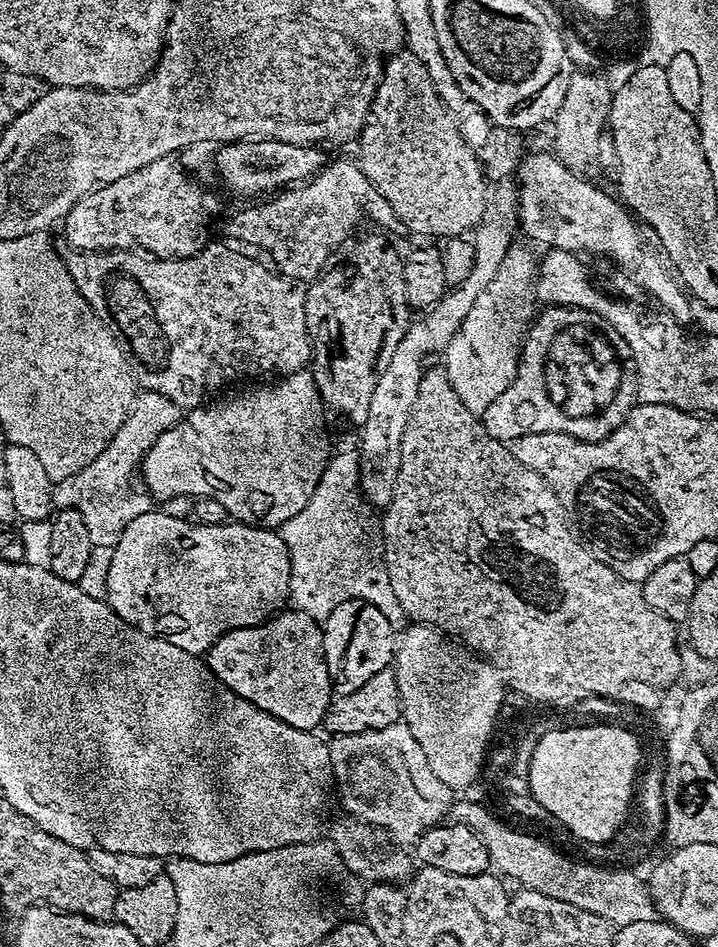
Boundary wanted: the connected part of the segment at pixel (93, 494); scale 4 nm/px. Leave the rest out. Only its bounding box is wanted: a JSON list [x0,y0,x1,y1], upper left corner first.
[58,394,178,546]

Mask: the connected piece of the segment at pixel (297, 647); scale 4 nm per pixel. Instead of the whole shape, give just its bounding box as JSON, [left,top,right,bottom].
[206,610,334,732]

